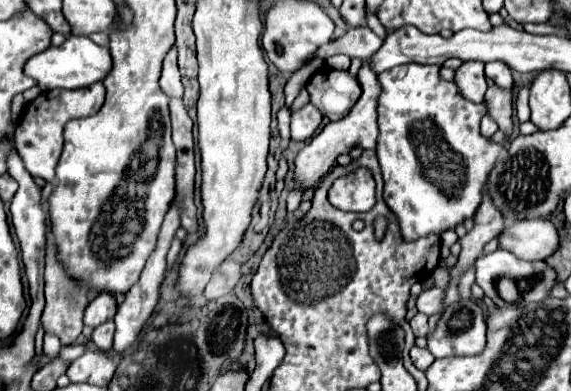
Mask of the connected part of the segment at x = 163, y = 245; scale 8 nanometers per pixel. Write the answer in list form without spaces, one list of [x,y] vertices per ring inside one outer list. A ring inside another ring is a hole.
[[[171,203],[171,209],[167,211],[165,221],[163,221],[163,225],[161,225],[155,251],[151,253],[151,257],[149,257],[149,261],[147,261],[147,265],[145,265],[145,269],[143,269],[139,281],[131,287],[131,291],[125,295],[125,301],[123,301],[123,303],[119,305],[119,309],[117,309],[117,315],[115,315],[117,331],[115,331],[115,345],[113,345],[113,349],[115,349],[117,353],[123,353],[127,347],[131,347],[131,345],[135,343],[137,335],[141,333],[143,325],[147,323],[147,319],[151,317],[155,305],[159,303],[159,297],[161,297],[159,289],[161,289],[161,283],[163,283],[163,279],[165,279],[165,269],[167,269],[165,257],[167,257],[167,251],[169,251],[169,247],[171,247],[171,241],[173,241],[177,229],[181,227],[179,217],[181,217],[181,211],[179,211],[177,203]]]

